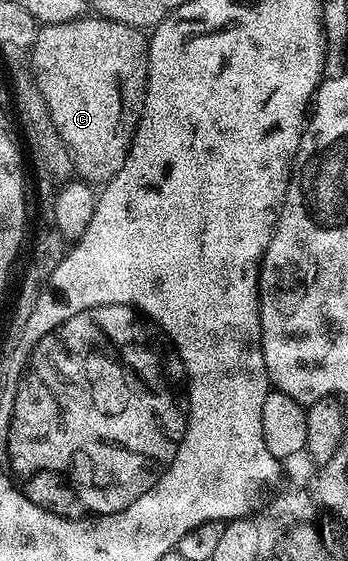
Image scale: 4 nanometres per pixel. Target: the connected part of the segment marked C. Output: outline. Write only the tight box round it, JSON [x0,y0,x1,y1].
[29,17,148,185]

